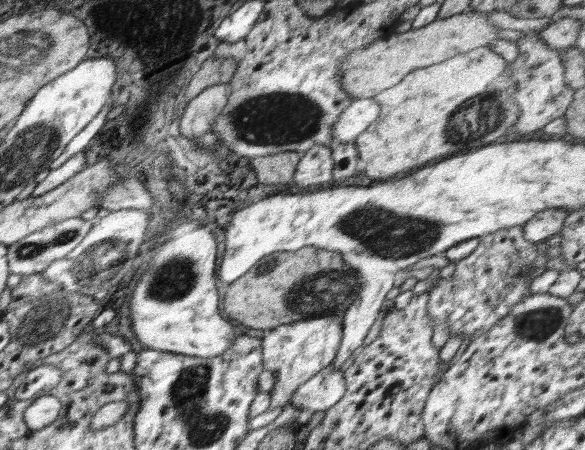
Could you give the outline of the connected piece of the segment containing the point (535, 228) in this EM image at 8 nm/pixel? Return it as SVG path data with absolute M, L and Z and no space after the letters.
M552 208L552 210L542 210L532 220L527 220L523 225L523 235L531 243L546 241L549 236L556 234L565 218L568 216L565 210Z

